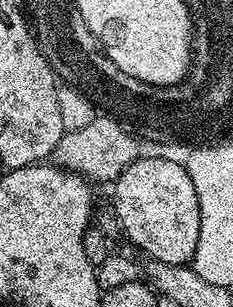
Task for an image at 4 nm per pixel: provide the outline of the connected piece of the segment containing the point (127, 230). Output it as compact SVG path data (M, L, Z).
M141 155L114 182L111 200L121 219L123 236L133 241L145 258L171 265L188 265L198 247L200 204L187 168L168 157Z

